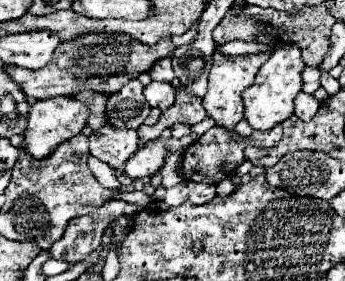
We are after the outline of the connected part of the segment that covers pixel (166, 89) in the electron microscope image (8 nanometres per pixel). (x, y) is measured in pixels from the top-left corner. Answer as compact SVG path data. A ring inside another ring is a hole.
M151 82L145 86L145 100L151 108L167 110L175 102L175 90L169 82Z

